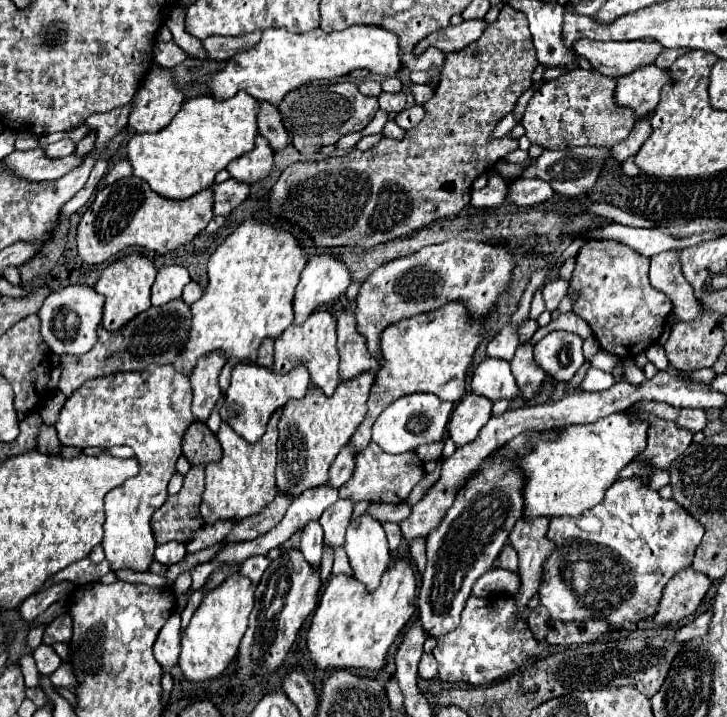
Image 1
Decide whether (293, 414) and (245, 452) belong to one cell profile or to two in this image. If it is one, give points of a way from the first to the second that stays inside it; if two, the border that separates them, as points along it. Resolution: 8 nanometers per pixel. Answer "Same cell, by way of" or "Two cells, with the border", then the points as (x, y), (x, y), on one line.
Two cells, with the border (277, 493), (275, 482), (275, 468), (277, 465), (277, 442), (279, 437), (277, 424), (281, 417), (281, 410)

